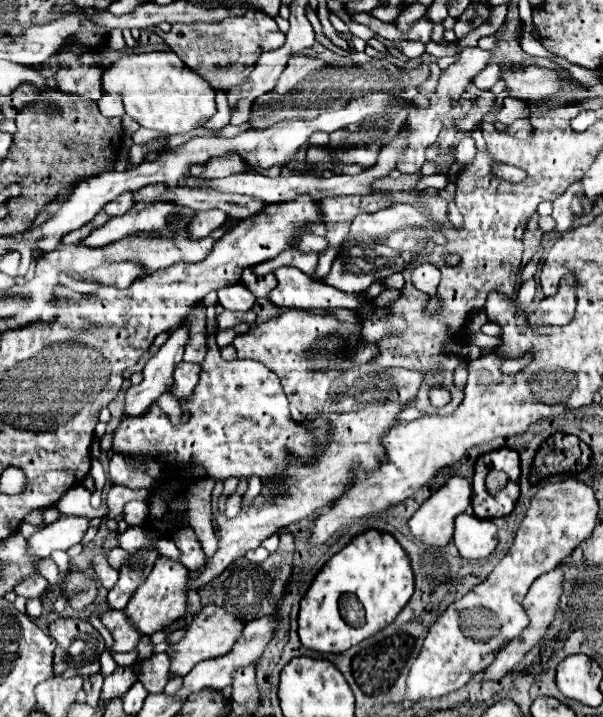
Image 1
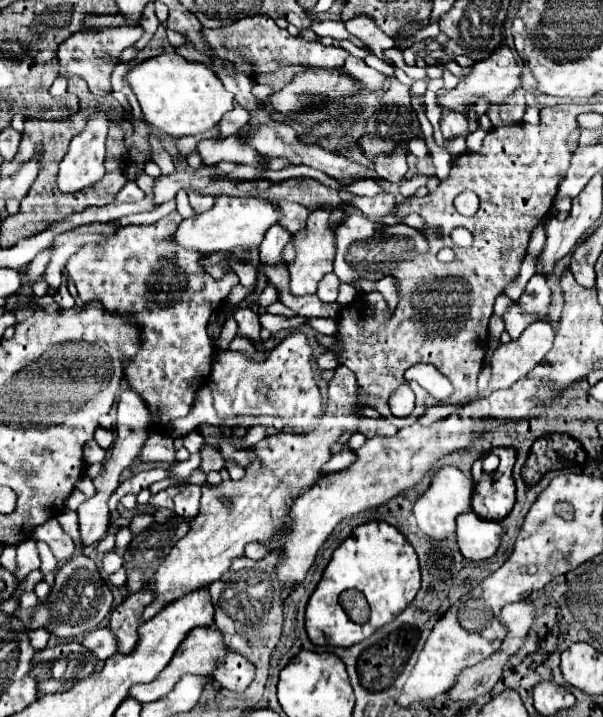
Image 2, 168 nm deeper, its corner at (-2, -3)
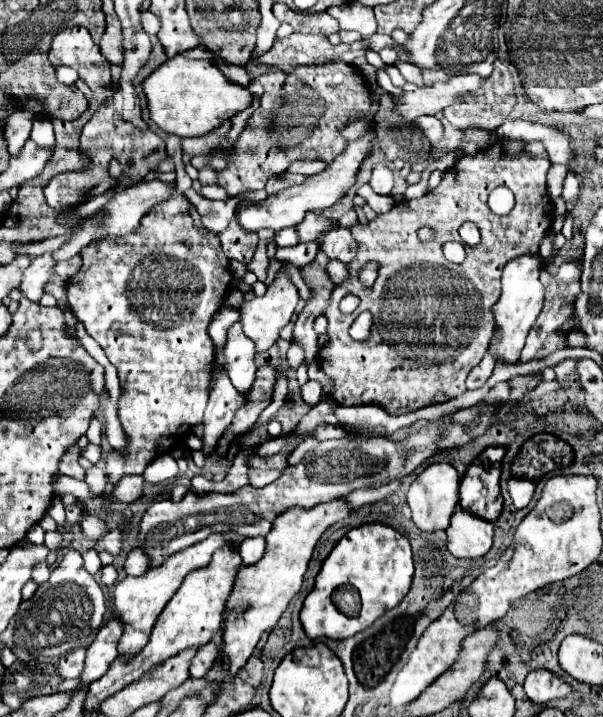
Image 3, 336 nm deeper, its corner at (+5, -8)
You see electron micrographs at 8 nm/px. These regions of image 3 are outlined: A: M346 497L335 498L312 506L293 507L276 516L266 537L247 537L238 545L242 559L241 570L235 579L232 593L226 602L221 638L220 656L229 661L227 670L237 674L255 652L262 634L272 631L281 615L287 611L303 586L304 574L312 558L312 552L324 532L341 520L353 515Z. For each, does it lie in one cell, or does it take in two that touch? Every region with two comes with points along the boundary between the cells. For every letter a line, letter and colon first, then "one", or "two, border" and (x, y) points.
A: two, border (265, 537), (261, 558), (254, 563), (243, 565)

